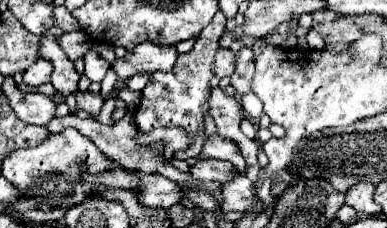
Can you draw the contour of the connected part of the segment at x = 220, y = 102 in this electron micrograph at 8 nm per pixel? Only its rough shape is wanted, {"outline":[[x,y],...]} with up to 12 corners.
{"outline":[[218,86],[210,114],[218,134],[234,140],[246,160],[246,176],[258,180],[258,144],[240,132],[244,118],[236,98]]}

